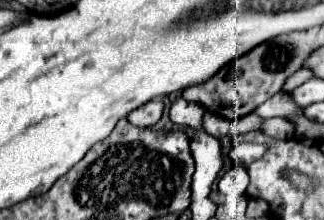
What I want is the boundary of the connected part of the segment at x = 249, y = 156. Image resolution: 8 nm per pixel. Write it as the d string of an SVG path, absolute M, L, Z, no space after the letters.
M251 141L251 143L239 143L239 145L235 145L233 147L233 151L231 151L231 157L233 157L233 161L237 163L237 165L251 165L253 161L257 161L259 157L263 157L263 153L267 151L269 147L267 145L263 145L263 143L255 143L255 141Z

